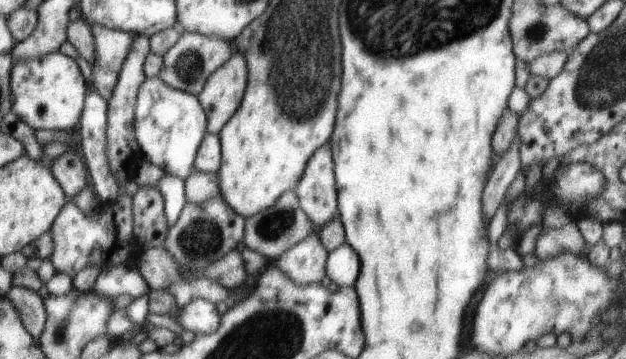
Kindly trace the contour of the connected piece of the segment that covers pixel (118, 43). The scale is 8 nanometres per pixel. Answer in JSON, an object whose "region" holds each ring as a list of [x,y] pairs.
{"region":[[[92,25],[91,31],[95,38],[95,61],[92,65],[91,85],[101,97],[108,100],[136,34],[100,25]]]}

